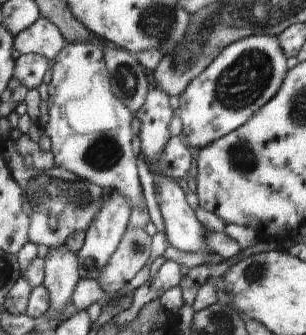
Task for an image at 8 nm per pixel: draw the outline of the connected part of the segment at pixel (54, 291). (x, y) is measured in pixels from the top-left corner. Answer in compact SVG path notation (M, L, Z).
M65 243L48 247L42 283L49 293L50 308L45 315L52 319L63 312L71 303L71 295L79 279L78 256Z

